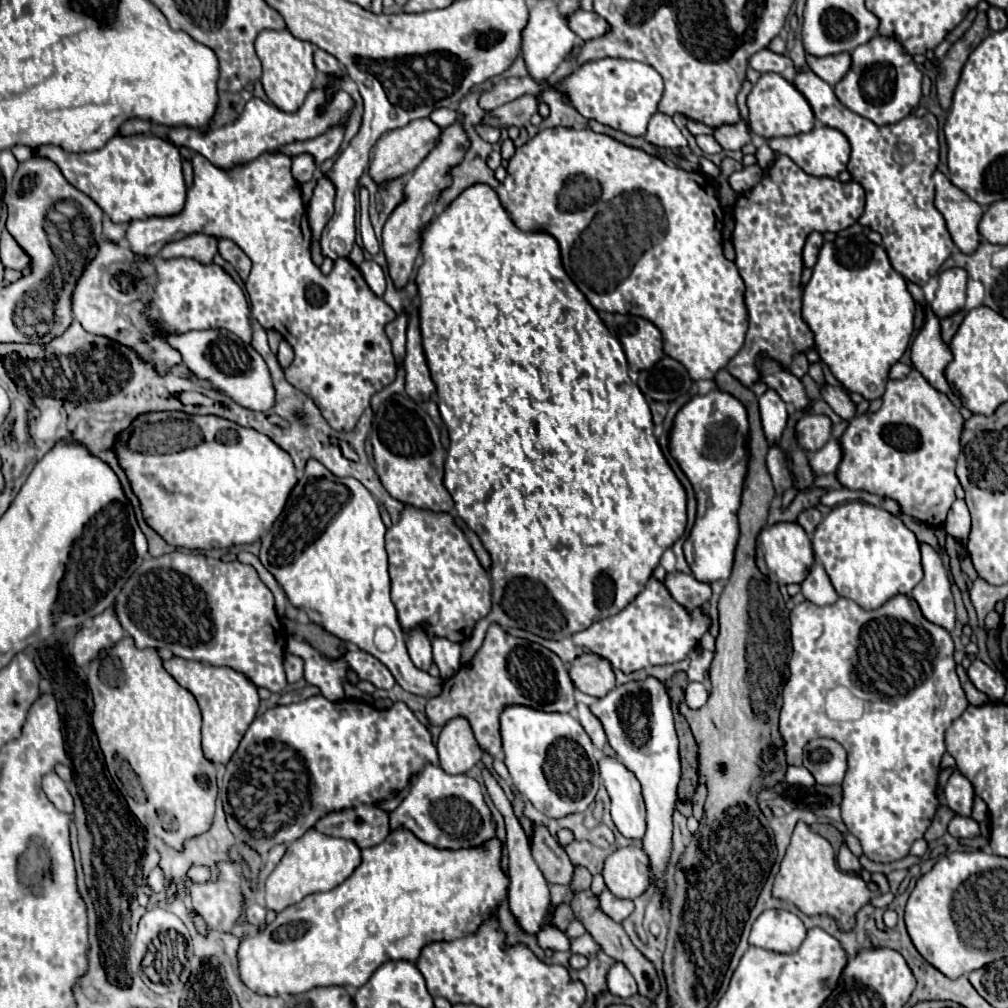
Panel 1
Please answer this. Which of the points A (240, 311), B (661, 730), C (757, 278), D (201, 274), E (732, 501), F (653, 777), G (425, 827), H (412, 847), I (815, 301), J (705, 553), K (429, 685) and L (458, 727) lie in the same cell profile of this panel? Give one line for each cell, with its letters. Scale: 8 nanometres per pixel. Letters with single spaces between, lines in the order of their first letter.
A D
B F
C
E J
G
H
I
K
L

